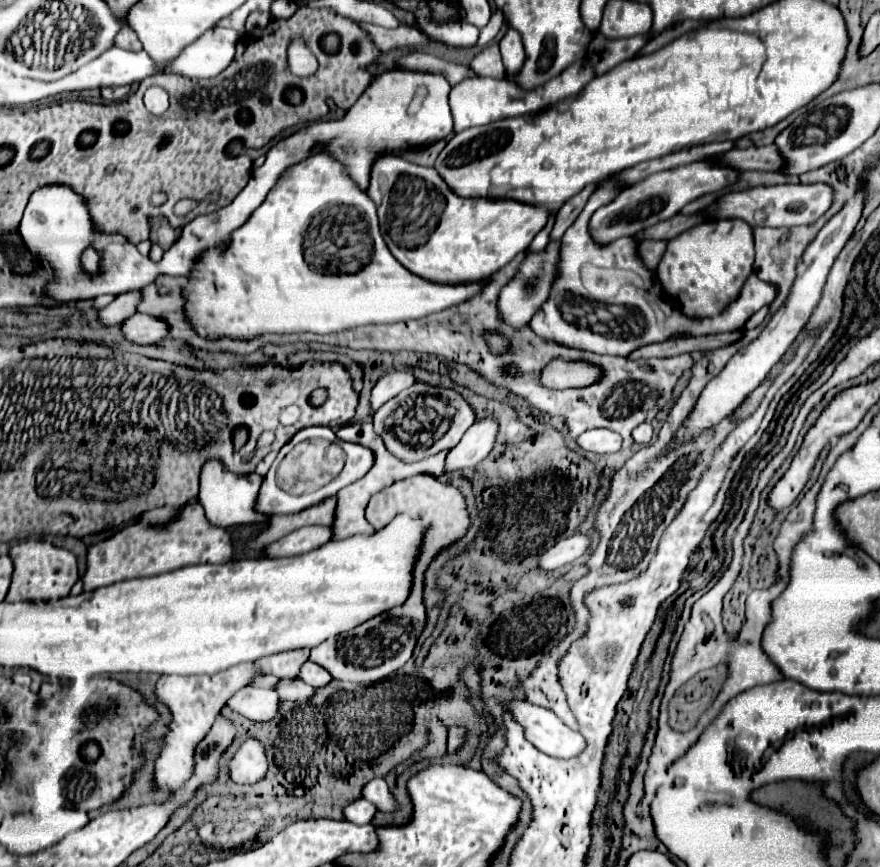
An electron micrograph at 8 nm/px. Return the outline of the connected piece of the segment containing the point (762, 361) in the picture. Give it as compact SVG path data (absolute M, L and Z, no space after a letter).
M858 190L856 196L818 232L816 240L812 246L806 248L802 262L798 264L798 278L794 282L792 294L786 300L786 304L772 316L770 324L762 330L762 334L750 342L748 346L742 348L742 352L738 352L728 364L726 368L704 388L702 396L696 402L694 412L690 414L688 422L684 422L684 426L678 430L674 446L680 442L686 442L690 438L694 438L698 432L716 426L722 418L726 418L728 414L732 414L742 402L744 398L754 392L762 380L768 376L768 372L772 370L772 366L784 356L784 352L790 348L790 344L796 340L796 336L800 334L800 330L804 328L804 324L810 320L814 308L818 306L818 300L822 296L822 288L826 284L826 276L836 260L836 256L840 254L840 250L846 246L850 234L854 232L858 220L860 220L860 212L862 212L862 198L864 192Z

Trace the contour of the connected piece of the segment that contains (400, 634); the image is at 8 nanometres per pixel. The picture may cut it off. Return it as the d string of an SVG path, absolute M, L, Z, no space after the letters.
M412 584L414 596L410 596L404 608L394 608L388 616L378 616L376 620L368 620L368 624L360 624L352 636L344 636L334 642L324 642L310 652L310 660L324 666L336 680L360 682L360 684L376 684L382 678L398 672L414 654L416 642L426 626L426 606L424 606L424 586L416 588Z

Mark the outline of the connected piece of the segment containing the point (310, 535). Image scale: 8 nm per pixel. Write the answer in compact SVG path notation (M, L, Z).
M304 526L296 532L272 542L266 546L266 556L282 558L282 556L298 556L310 550L316 550L330 542L334 536L332 526Z

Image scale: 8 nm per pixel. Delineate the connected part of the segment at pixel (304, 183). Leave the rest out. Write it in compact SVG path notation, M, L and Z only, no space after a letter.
M318 154L284 172L276 190L272 190L252 218L232 234L224 250L220 246L200 258L198 266L188 274L184 296L188 298L186 312L200 334L210 338L230 336L248 340L266 332L332 334L364 324L392 324L422 318L472 300L488 282L490 280L486 278L450 286L414 276L384 244L376 206L368 194L360 192L360 188L348 180L344 168L336 164L336 160L328 154Z

